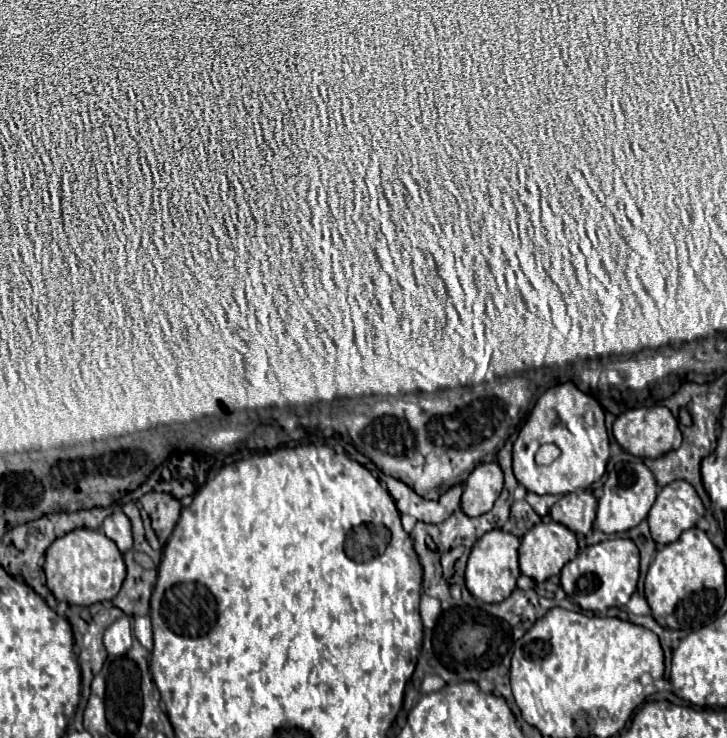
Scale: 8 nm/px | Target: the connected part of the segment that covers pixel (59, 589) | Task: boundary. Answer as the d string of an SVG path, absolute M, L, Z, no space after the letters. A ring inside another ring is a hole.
M76 529L56 539L48 547L44 573L48 579L48 589L58 601L86 607L106 599L114 599L126 577L126 567L122 561L122 553L116 549L116 543L110 541L102 531Z

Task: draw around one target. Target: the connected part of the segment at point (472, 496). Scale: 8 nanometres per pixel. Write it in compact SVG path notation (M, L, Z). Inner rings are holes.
M482 463L468 477L468 489L464 485L462 511L468 517L480 517L488 513L504 487L504 475L498 463Z

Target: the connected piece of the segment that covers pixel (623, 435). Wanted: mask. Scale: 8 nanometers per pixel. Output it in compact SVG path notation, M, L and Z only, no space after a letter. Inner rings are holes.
M642 407L642 409L626 411L618 415L618 419L614 421L612 433L622 449L626 449L636 457L650 457L650 459L656 459L668 451L678 449L683 440L678 420L670 413L668 407L650 407L650 409Z

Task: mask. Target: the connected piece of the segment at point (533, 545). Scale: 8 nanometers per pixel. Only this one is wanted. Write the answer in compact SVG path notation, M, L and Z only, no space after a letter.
M538 523L524 537L520 545L520 571L536 583L560 573L578 553L577 538L560 523Z

